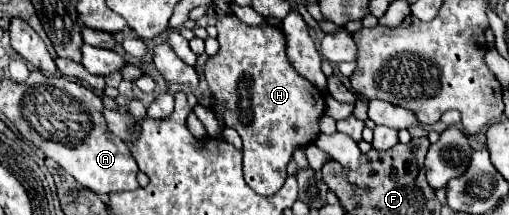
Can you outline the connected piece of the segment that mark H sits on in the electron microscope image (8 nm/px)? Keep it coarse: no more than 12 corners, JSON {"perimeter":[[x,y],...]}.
{"perimeter":[[217,20],[205,64],[245,182],[279,192],[325,96],[275,26]]}

